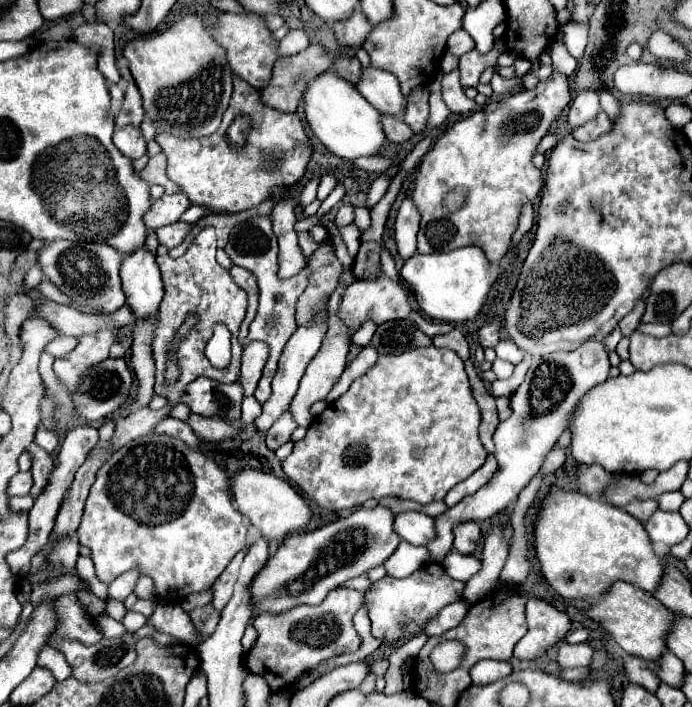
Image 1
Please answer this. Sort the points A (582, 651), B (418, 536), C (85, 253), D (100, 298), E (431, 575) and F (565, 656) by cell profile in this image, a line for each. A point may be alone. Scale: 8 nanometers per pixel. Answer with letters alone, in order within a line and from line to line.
A F
B
C D
E

